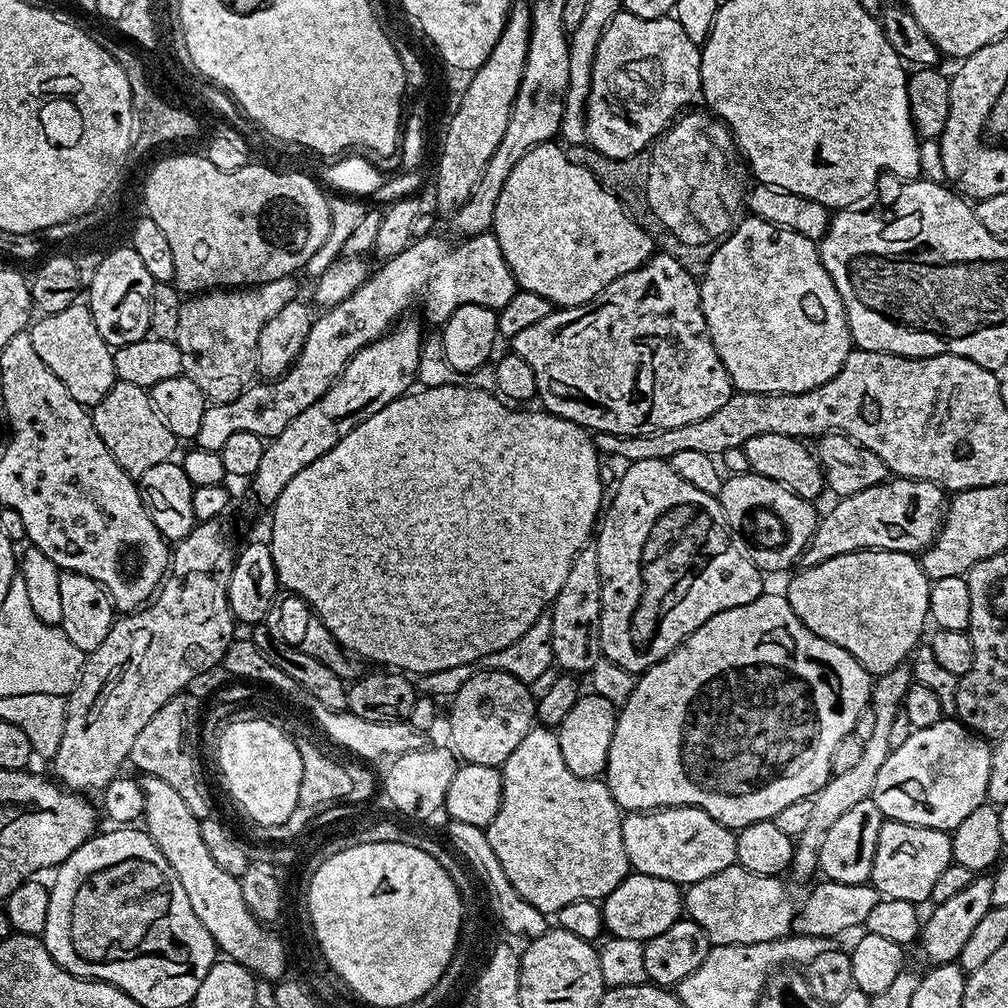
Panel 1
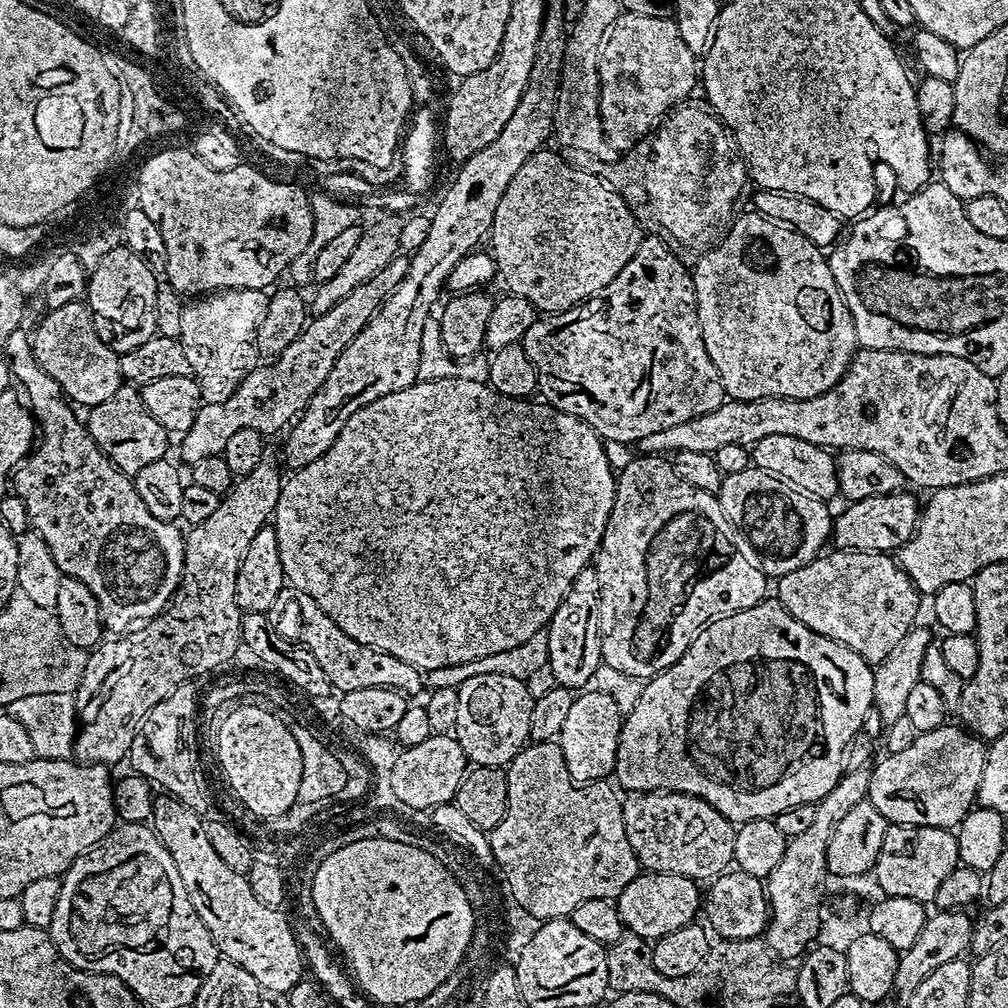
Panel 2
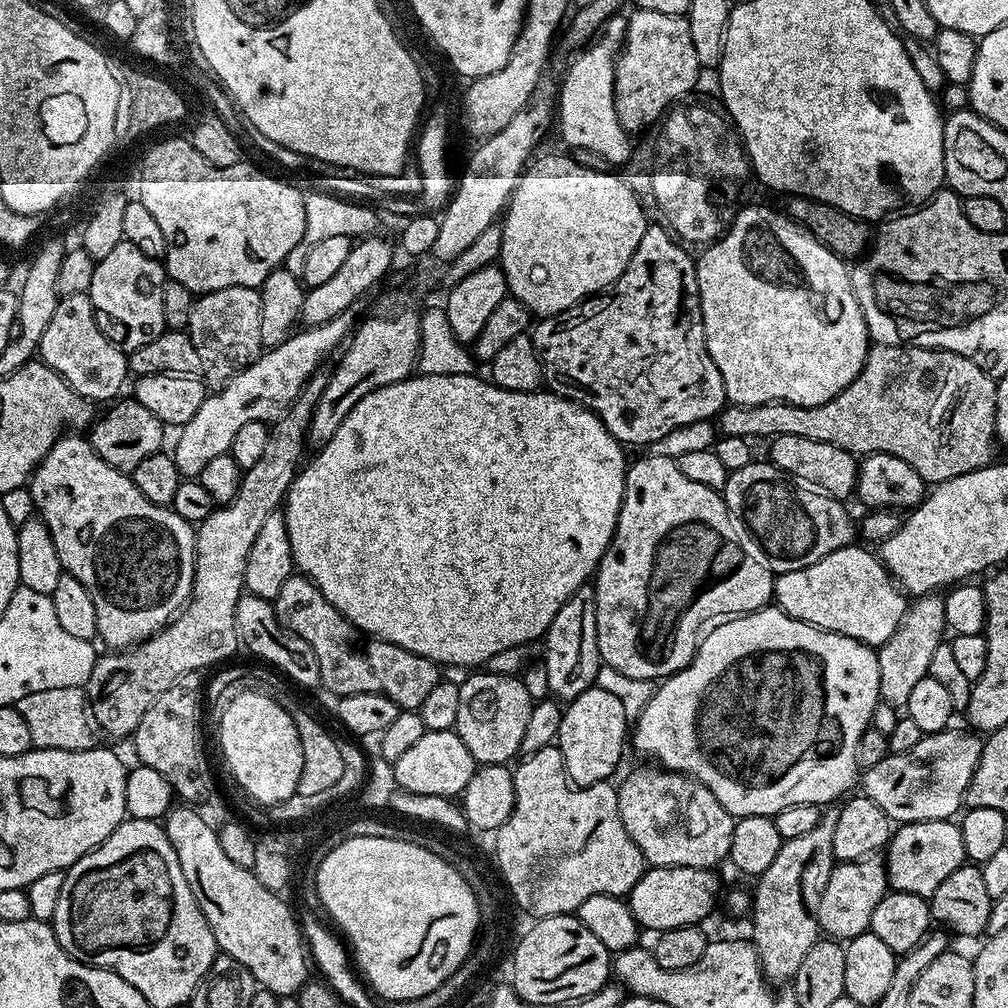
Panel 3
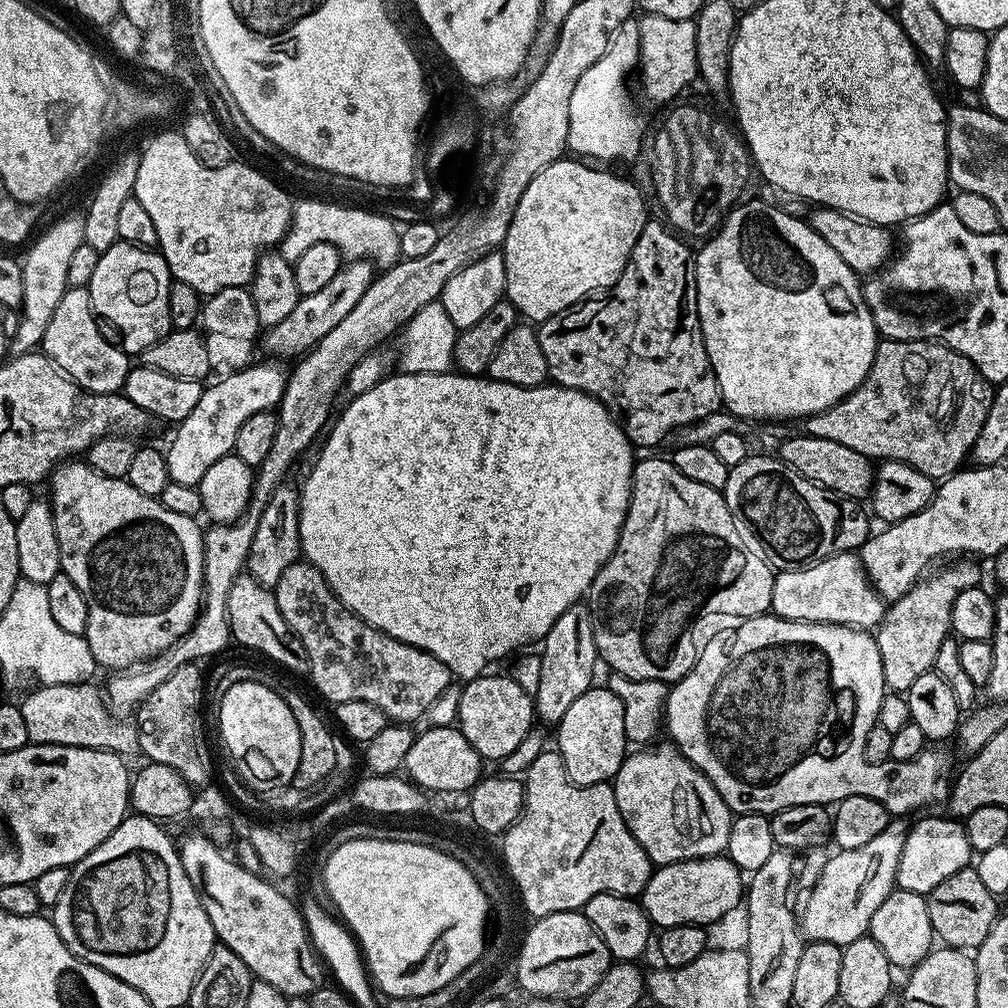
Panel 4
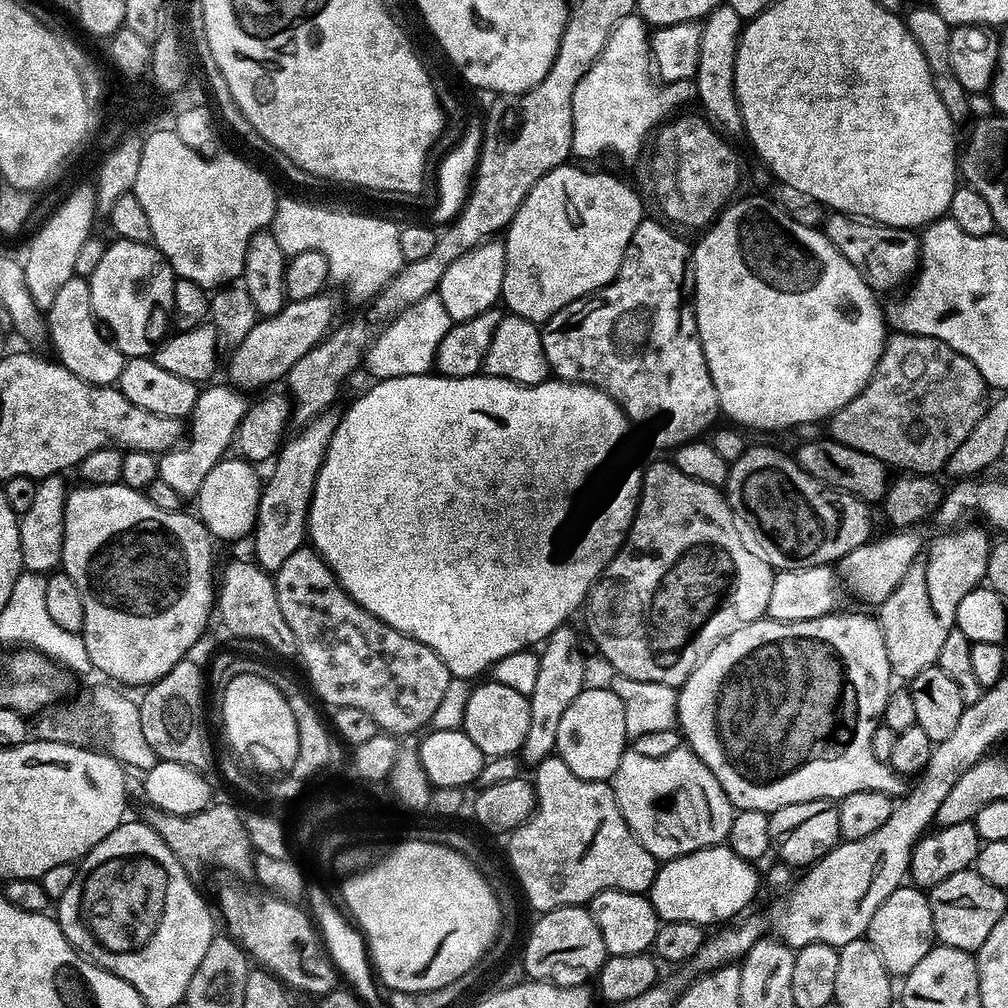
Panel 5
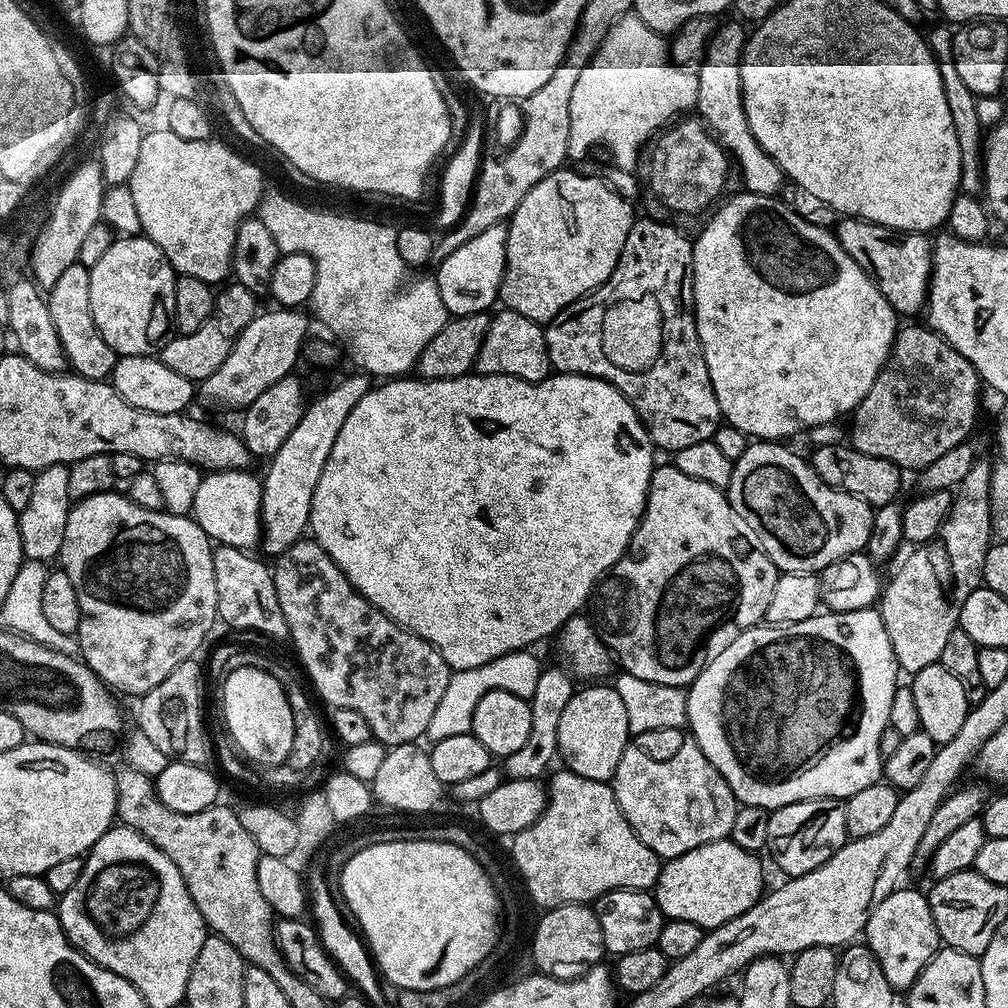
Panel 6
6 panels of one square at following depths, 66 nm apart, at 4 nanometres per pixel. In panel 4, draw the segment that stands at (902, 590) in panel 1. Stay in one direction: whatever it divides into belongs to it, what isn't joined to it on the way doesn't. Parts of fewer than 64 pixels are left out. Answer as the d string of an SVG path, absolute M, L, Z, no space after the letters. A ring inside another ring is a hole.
M841 552L834 556L817 559L803 566L792 566L789 572L775 573L776 581L772 591L771 611L784 620L809 620L811 624L846 624L849 628L875 630L884 623L886 601L878 588L869 580L869 575L861 563L859 555Z

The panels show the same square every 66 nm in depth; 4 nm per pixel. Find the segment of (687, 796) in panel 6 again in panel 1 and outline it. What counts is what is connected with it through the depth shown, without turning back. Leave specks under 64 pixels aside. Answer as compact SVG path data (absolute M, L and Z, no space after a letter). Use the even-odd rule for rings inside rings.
M690 804L625 815L622 819L622 842L626 846L628 863L635 871L654 878L666 878L681 886L702 882L702 878L710 878L710 874L718 874L718 870L726 870L726 866L736 863L736 832L710 818L706 810Z

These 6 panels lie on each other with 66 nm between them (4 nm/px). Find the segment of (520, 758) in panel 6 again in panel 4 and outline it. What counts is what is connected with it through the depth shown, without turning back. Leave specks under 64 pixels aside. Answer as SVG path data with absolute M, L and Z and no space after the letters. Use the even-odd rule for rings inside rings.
M573 606L560 615L552 629L544 635L544 652L539 653L542 679L538 682L534 697L534 712L539 719L541 716L545 720L545 725L559 724L566 710L570 710L574 698L582 698L582 694L586 694L586 690L593 687L592 675L596 672L596 664L598 665L598 653L592 621L592 613L587 607Z

